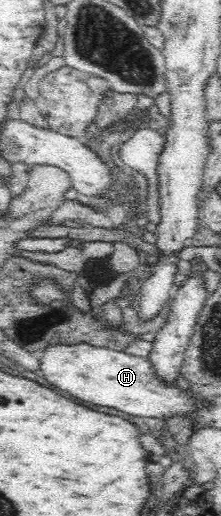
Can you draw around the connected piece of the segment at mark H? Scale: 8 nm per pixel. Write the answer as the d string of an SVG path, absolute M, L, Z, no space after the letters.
M72 342L72 345L56 343L46 345L36 354L38 371L52 387L66 391L68 395L94 403L120 409L130 415L146 415L168 419L188 411L188 399L175 389L155 378L148 360L127 352L112 351L106 347L94 347L87 342Z

